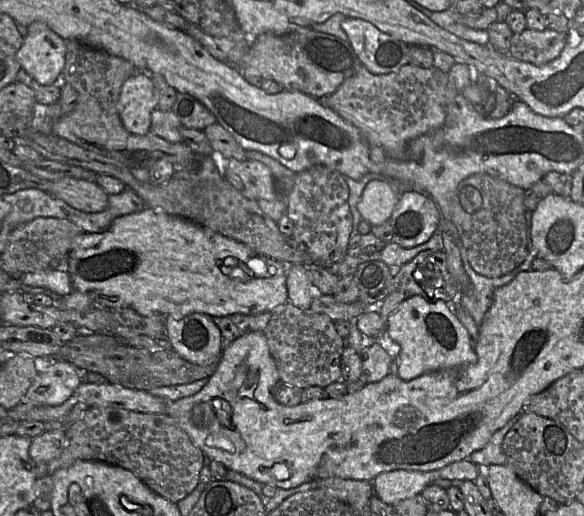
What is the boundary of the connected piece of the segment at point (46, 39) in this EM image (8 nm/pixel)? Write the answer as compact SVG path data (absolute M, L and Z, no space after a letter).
M36 21L29 27L16 57L20 68L41 85L52 85L61 76L66 54L66 41L46 23Z

